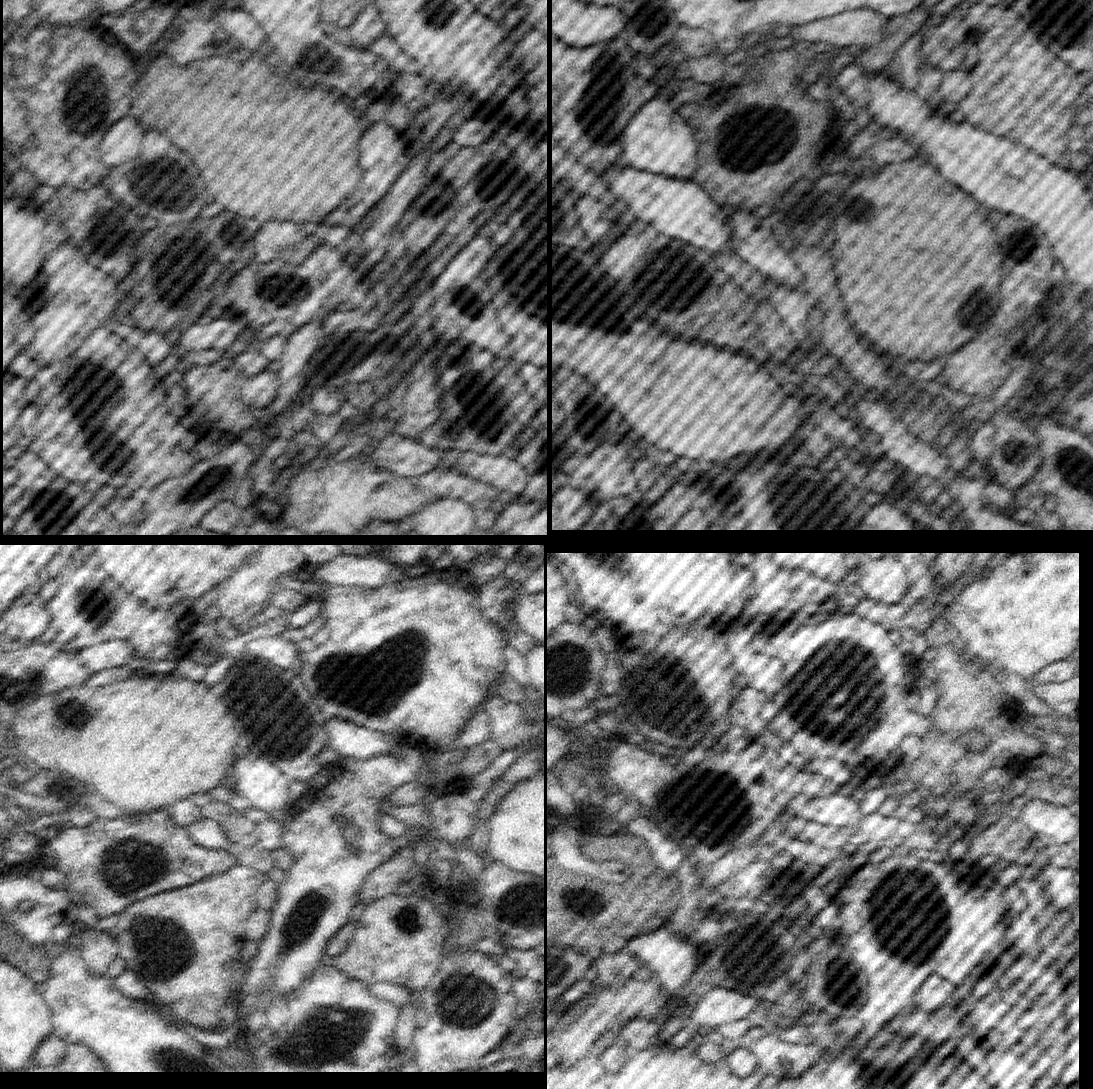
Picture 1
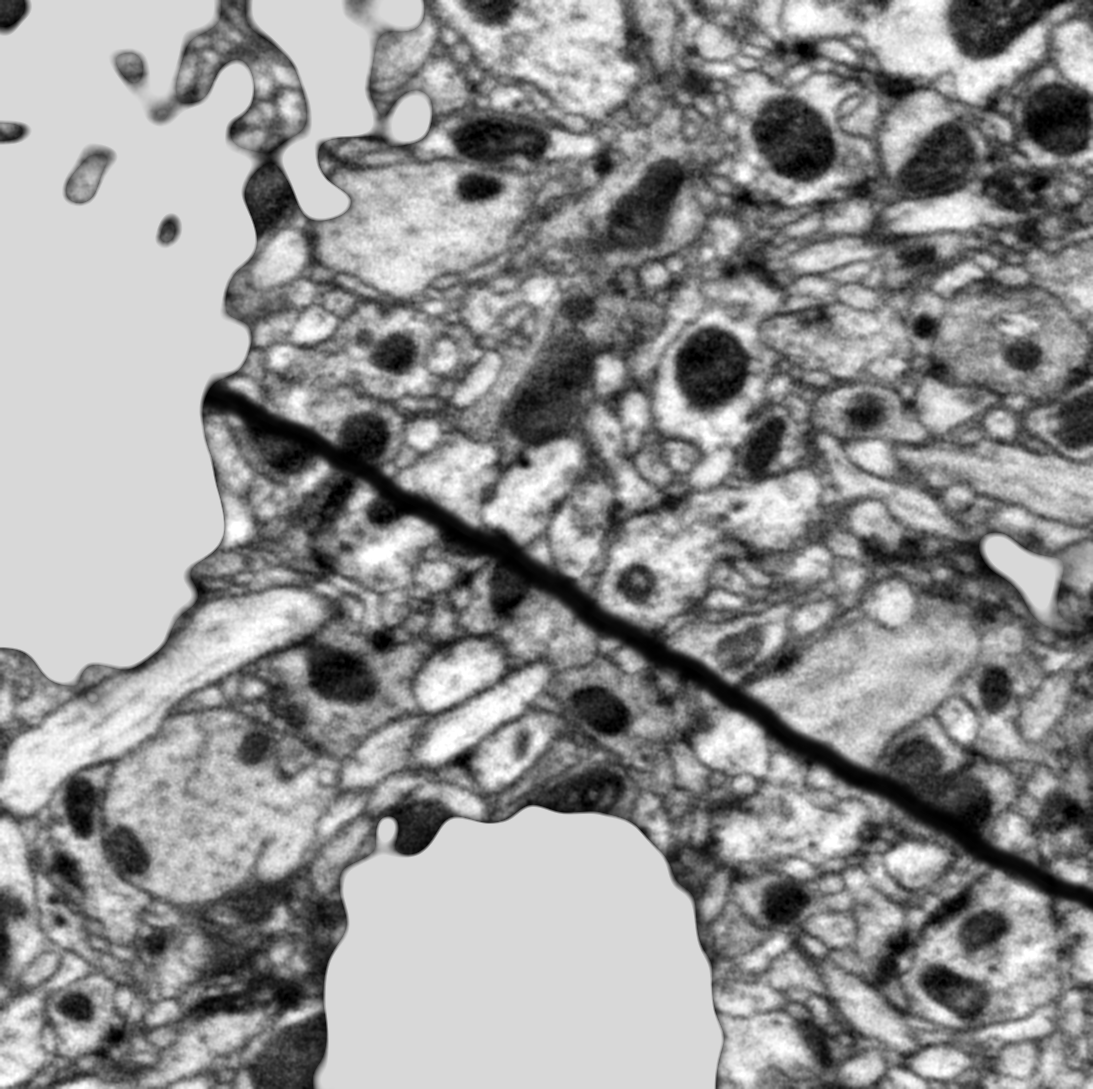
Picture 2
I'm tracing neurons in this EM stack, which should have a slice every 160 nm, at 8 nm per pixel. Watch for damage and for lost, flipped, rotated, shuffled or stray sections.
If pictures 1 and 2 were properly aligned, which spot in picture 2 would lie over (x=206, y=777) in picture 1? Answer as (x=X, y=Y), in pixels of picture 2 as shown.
(x=328, y=264)

